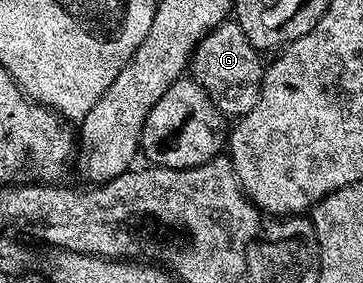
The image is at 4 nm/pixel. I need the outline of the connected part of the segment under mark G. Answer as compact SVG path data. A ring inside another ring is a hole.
M226 22L217 28L212 28L205 39L197 45L191 61L191 76L197 81L197 85L207 93L219 111L224 112L226 117L240 118L246 116L251 110L251 106L255 106L255 102L261 99L263 75L261 56L262 53L247 38L247 34L243 34L243 30L236 22Z

